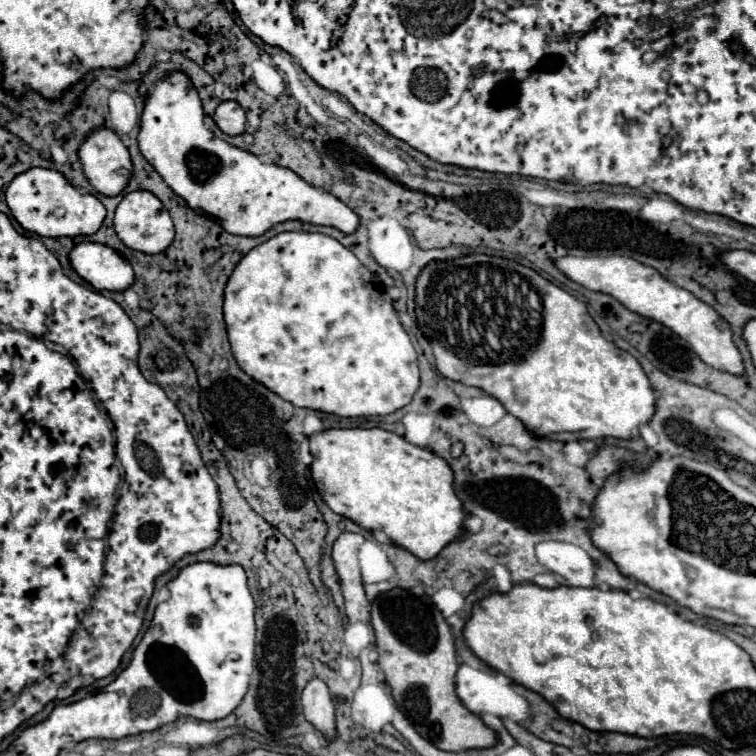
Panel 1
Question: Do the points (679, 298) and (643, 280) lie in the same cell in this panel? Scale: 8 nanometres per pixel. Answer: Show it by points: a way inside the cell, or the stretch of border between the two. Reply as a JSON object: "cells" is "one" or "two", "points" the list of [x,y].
{"cells":"one","points":[[657,296]]}

